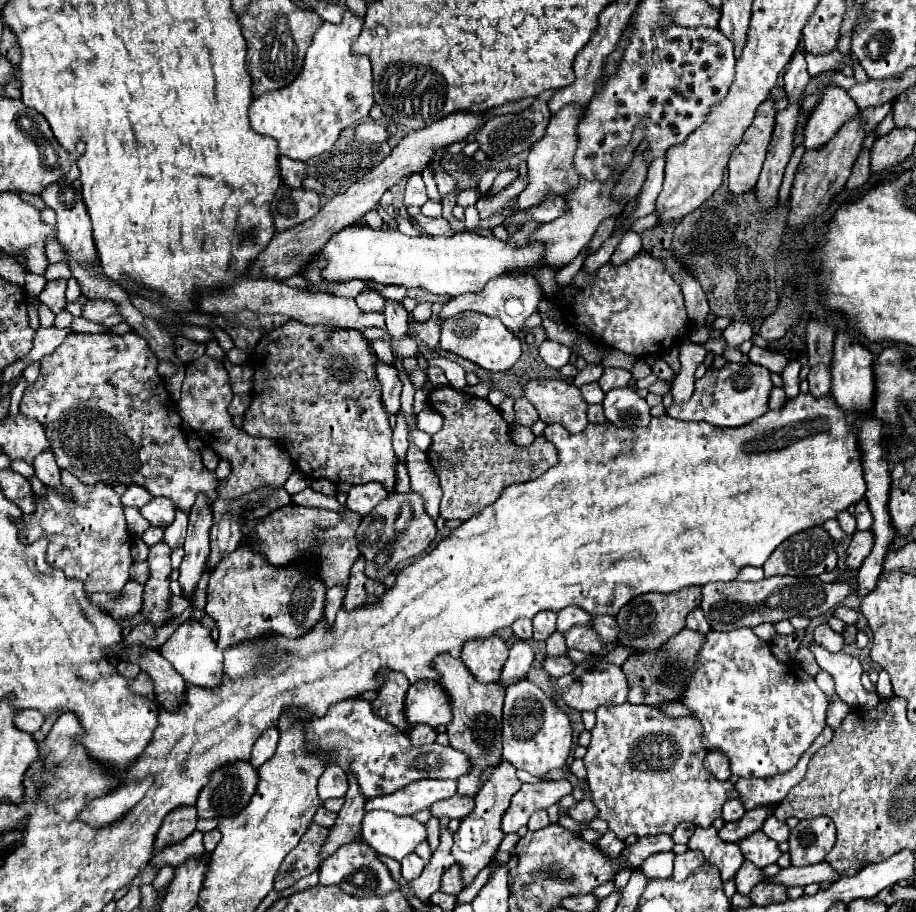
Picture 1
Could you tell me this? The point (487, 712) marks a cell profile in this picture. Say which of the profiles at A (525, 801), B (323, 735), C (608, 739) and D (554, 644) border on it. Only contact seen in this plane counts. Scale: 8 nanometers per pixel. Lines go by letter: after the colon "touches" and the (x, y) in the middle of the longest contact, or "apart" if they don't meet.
A: apart
B: touches (466, 755)
C: apart
D: apart

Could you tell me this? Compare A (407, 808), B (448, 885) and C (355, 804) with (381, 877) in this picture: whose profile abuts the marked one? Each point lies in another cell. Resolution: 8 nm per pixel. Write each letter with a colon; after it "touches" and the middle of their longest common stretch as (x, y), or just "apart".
A: apart
B: apart
C: touches (340, 847)

